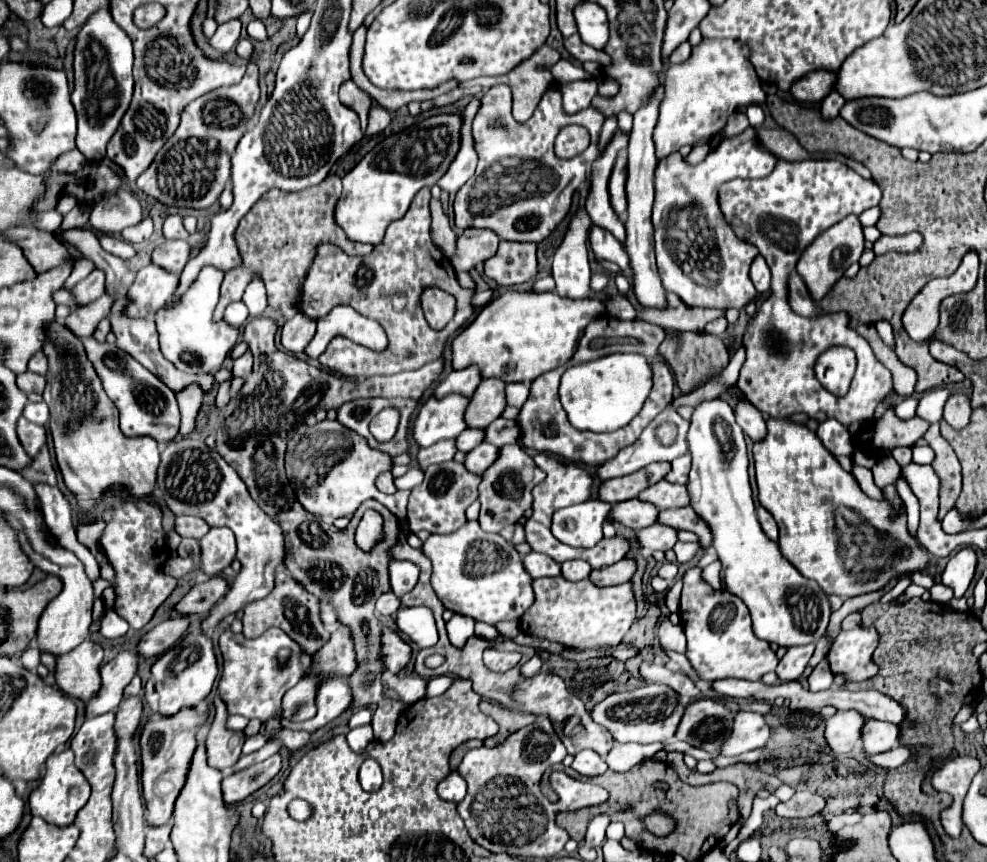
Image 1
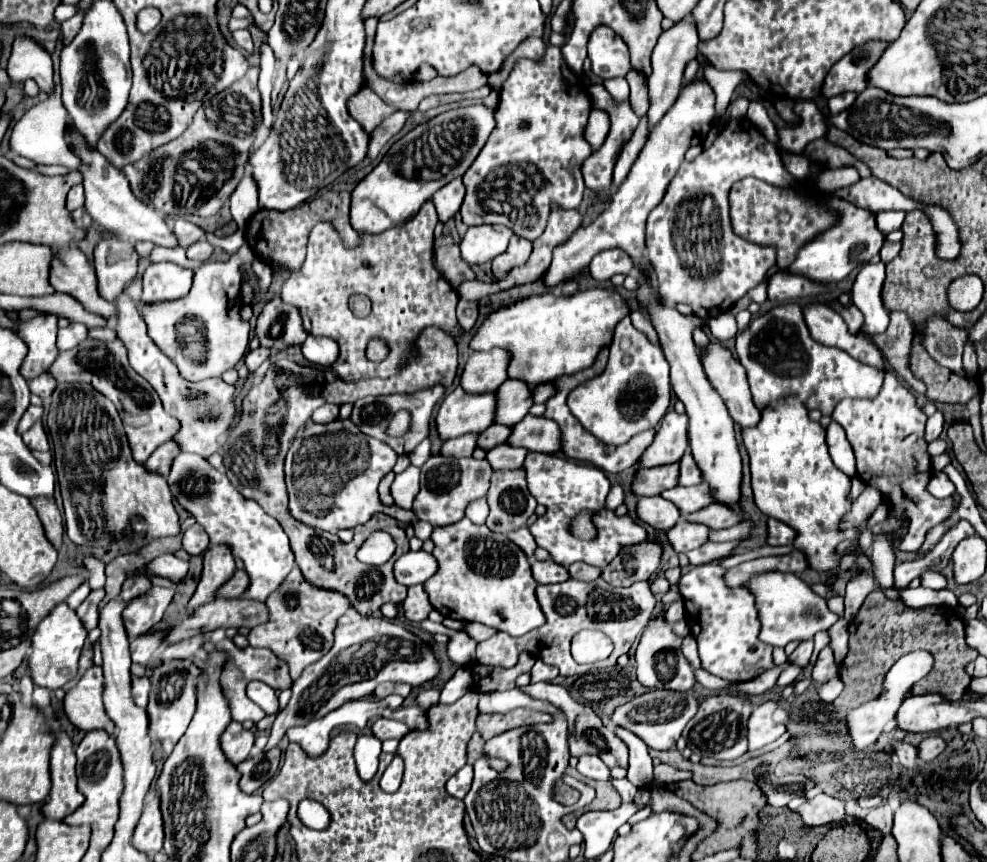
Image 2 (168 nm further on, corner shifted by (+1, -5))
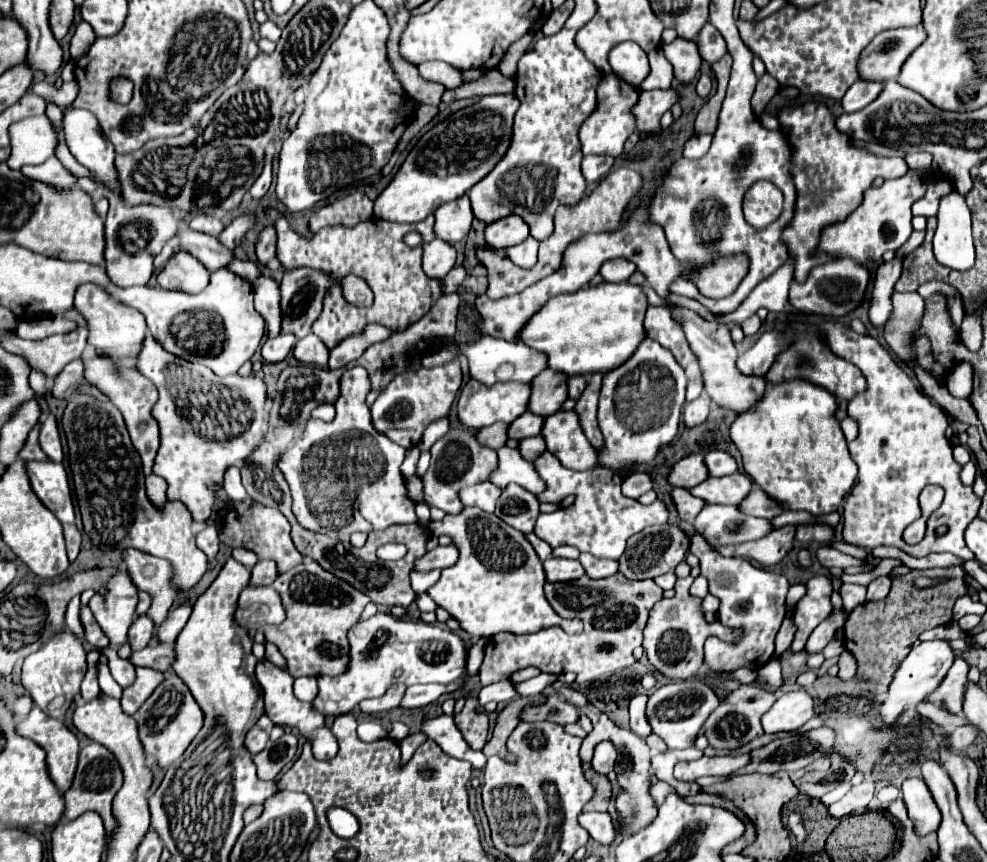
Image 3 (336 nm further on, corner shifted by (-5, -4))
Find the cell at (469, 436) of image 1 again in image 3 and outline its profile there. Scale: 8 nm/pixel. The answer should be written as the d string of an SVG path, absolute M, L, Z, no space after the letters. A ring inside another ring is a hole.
M523 413L519 419L515 419L507 433L509 433L509 439L523 439L523 437L531 437L531 435L539 435L541 431L541 425L543 425L543 417L539 415L533 415L533 413Z

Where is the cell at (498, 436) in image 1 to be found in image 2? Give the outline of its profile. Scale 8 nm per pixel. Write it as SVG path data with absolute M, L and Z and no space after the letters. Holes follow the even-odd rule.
M525 416L525 420L513 426L513 436L507 442L523 446L529 452L557 454L561 452L561 428L549 418Z

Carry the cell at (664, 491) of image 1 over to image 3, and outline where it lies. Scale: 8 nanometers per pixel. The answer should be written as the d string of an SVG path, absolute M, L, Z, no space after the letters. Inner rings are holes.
M733 473L727 477L709 477L691 489L691 495L703 499L707 505L723 503L737 505L751 489L751 479L743 473Z

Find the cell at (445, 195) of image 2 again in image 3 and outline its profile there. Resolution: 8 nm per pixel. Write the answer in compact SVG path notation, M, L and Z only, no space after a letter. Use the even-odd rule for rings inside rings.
M461 195L451 203L443 203L435 211L435 235L447 243L455 243L469 233L471 221L473 213L469 195Z

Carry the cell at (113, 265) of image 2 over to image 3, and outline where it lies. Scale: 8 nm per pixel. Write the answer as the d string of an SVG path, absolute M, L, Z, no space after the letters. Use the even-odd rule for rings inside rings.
M105 189L105 197L111 207L105 221L105 271L117 287L147 285L153 273L153 259L161 247L175 235L179 219L173 217L173 209L153 205L125 205L119 193Z

